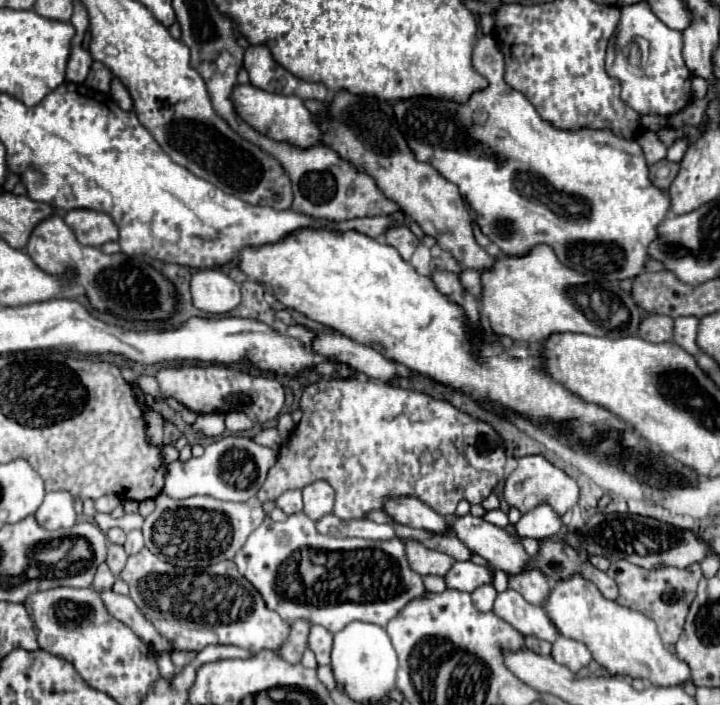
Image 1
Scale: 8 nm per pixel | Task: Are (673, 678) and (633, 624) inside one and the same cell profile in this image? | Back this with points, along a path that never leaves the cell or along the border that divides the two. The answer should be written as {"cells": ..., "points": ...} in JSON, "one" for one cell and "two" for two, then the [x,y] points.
{"cells":"one","points":[[661,678]]}

